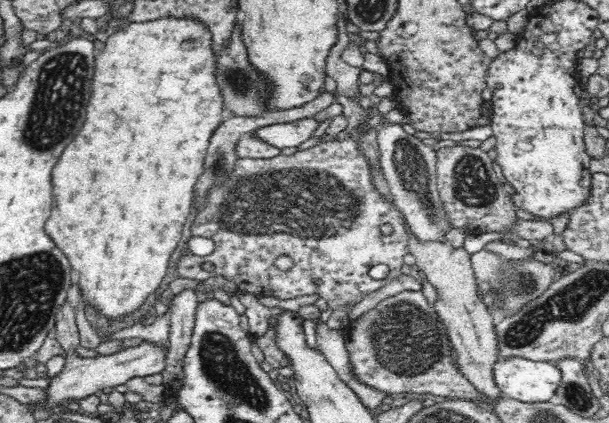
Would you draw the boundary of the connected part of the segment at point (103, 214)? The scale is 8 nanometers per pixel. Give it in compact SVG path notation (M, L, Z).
M173 17L158 18L147 22L135 22L107 34L104 50L97 52L95 57L95 78L91 84L91 100L87 104L87 120L81 128L81 134L73 138L73 142L65 148L59 162L53 168L53 210L45 224L47 234L53 238L55 246L67 256L75 274L79 274L77 286L81 298L91 308L102 314L105 319L122 319L139 310L148 296L154 293L165 278L169 260L179 244L183 224L191 212L193 186L203 172L203 158L206 158L209 138L215 128L222 124L223 98L215 82L215 54L211 50L213 41L211 31L195 21L195 19L175 19Z

